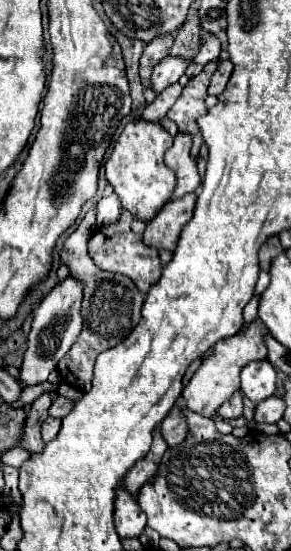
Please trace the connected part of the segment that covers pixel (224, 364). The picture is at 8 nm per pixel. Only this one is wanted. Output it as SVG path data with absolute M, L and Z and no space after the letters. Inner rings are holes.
M254 320L246 328L242 328L238 334L220 340L214 346L212 356L204 358L200 370L192 376L190 384L184 388L182 398L186 400L186 406L202 416L214 416L218 406L222 406L226 400L234 396L234 392L240 390L240 372L242 368L252 362L252 360L266 360L268 358L268 348L264 342L264 336L268 334L266 326L260 320Z

